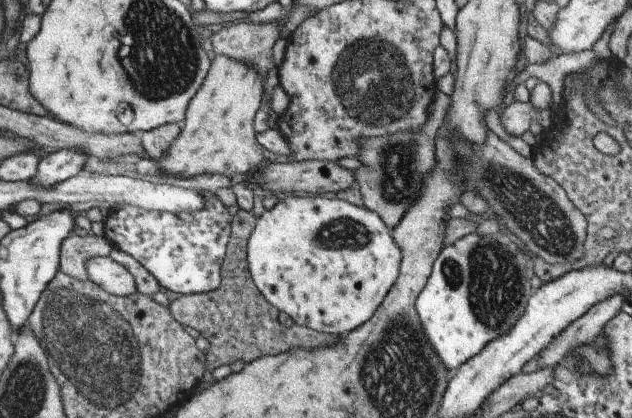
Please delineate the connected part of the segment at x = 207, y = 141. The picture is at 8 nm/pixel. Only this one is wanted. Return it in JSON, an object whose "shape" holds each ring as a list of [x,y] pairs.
{"shape":[[[215,55],[201,86],[187,104],[177,140],[171,142],[165,154],[154,164],[161,172],[179,178],[193,178],[205,172],[225,174],[229,178],[248,173],[263,160],[263,149],[255,142],[251,126],[262,90],[263,78],[255,68],[251,68],[251,64]]]}

